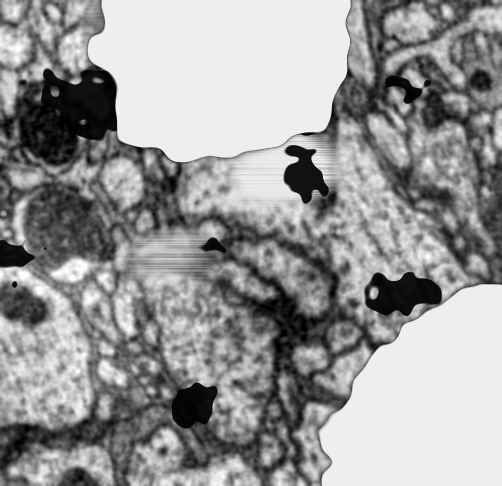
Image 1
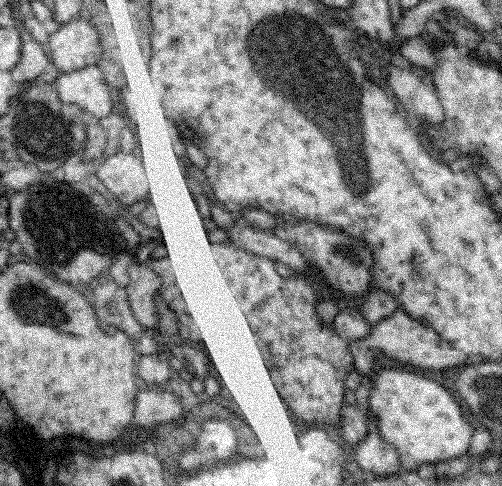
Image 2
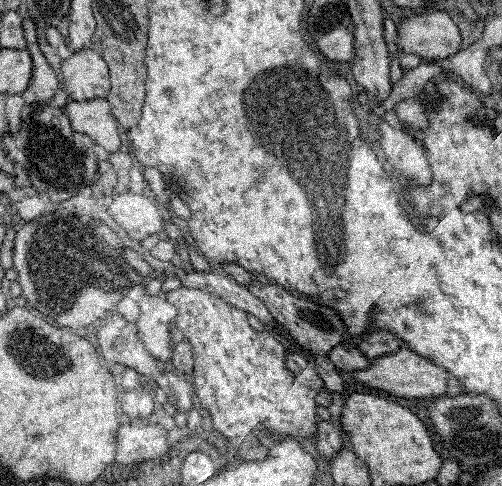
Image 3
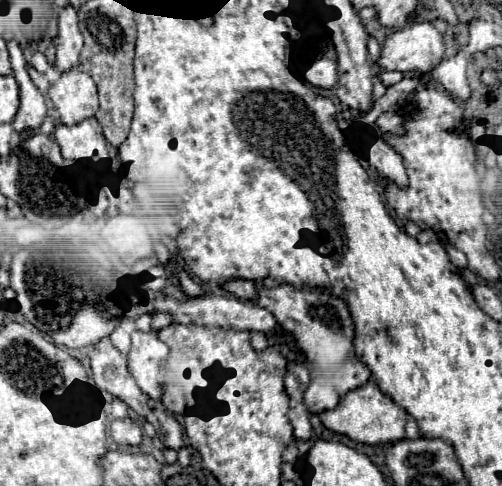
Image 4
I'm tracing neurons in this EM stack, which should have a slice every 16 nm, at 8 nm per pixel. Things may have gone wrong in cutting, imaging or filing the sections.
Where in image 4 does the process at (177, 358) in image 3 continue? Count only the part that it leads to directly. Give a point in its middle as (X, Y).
(174, 400)

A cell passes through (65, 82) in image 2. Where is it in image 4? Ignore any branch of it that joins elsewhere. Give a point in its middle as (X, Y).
(87, 142)

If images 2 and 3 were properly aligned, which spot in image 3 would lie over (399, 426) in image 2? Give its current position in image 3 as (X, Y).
(372, 444)

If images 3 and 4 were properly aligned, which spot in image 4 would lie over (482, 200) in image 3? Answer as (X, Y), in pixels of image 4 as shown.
(436, 233)

